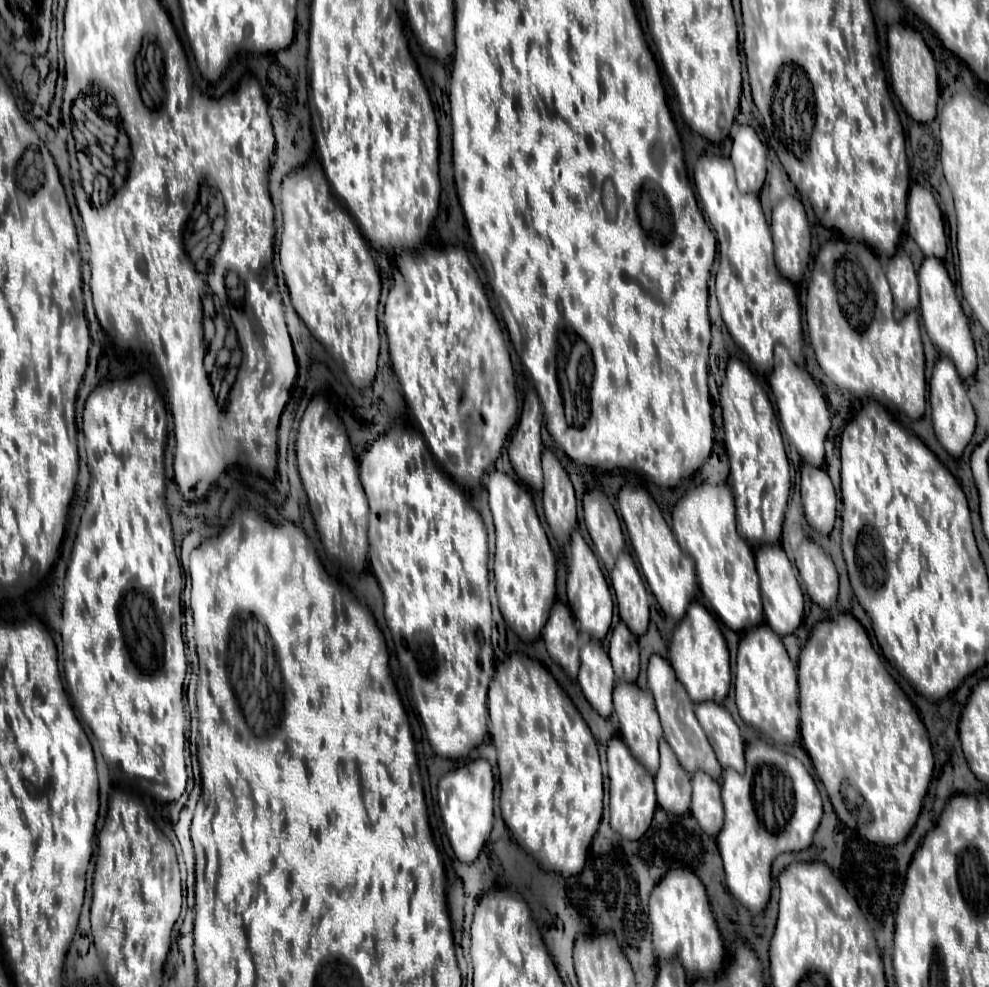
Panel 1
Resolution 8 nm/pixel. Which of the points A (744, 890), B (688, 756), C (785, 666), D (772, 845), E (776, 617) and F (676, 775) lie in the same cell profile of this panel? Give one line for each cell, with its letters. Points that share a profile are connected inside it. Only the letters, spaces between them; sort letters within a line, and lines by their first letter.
A D
B
C
E
F

